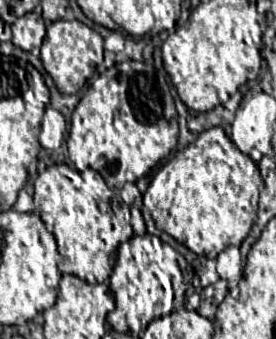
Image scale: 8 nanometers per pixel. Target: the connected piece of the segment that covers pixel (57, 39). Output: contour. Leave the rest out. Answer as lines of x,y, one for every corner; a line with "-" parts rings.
60,19
60,21
54,21
48,25
44,43
40,48
40,57
44,63
44,69
50,73
56,87
60,89
60,93
72,95
84,87
84,83
96,71
97,65
103,62
104,39
94,29
90,29
88,25
84,25
80,21

